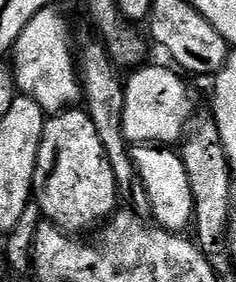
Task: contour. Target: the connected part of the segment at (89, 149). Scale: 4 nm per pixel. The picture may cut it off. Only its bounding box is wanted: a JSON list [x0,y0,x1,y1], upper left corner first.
[32,109,122,232]

